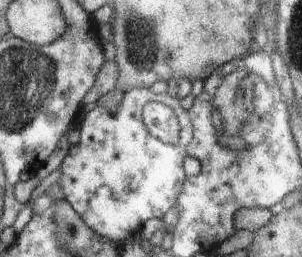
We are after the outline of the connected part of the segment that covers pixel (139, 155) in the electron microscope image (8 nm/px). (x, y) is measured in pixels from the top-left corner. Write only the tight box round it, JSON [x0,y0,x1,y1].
[54,88,193,241]

